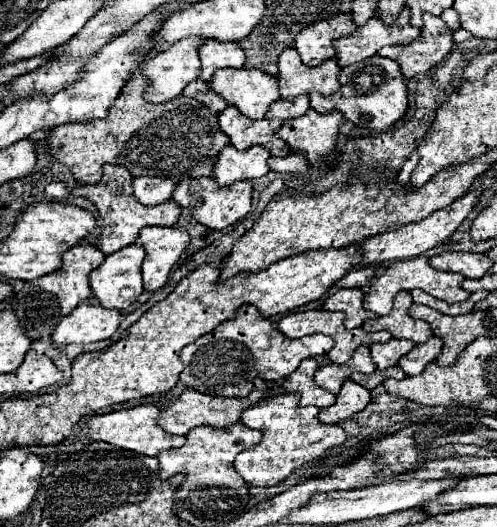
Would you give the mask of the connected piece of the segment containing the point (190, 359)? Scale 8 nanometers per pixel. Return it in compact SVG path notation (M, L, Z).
M245 304L245 306L239 308L239 314L233 320L223 322L219 328L215 328L213 332L197 338L193 344L187 344L181 350L181 362L185 366L183 372L181 372L181 382L187 388L199 390L201 394L223 396L223 398L243 398L243 396L247 396L253 390L253 380L255 378L263 378L263 380L287 378L289 374L293 374L293 370L297 370L301 360L329 354L333 344L335 344L333 338L331 336L323 336L323 334L311 334L311 336L303 336L299 340L291 340L285 334L281 334L271 324L271 320L263 318L255 306Z

